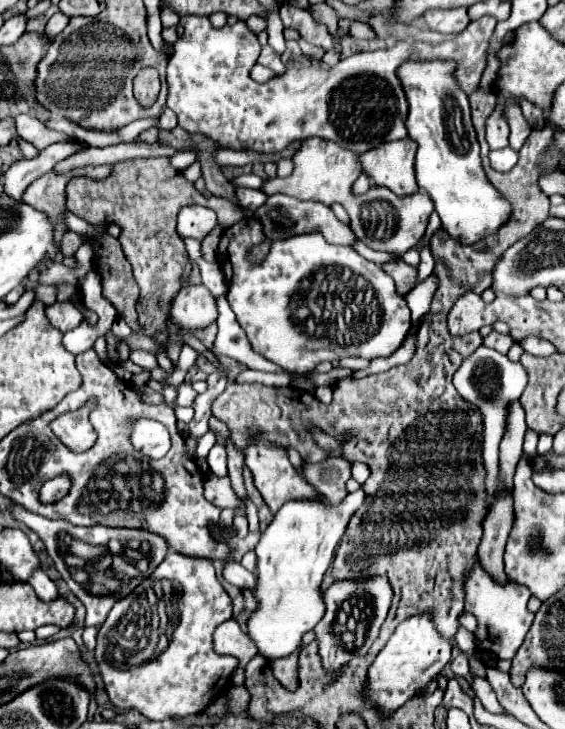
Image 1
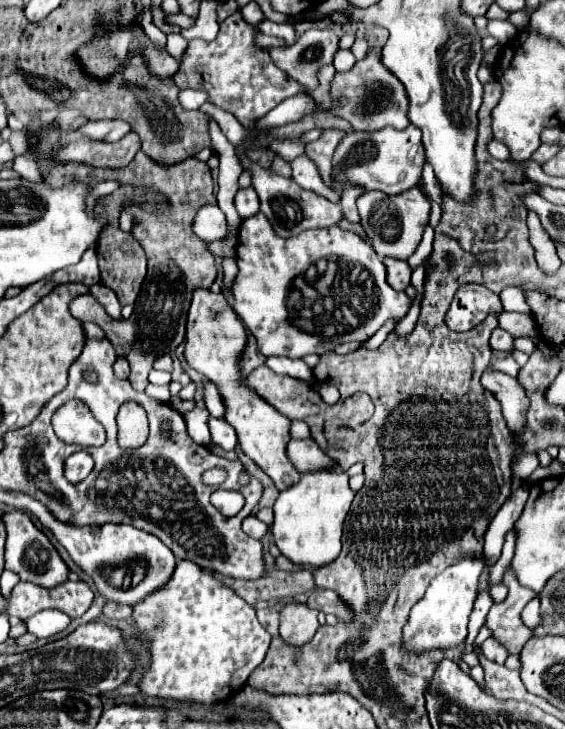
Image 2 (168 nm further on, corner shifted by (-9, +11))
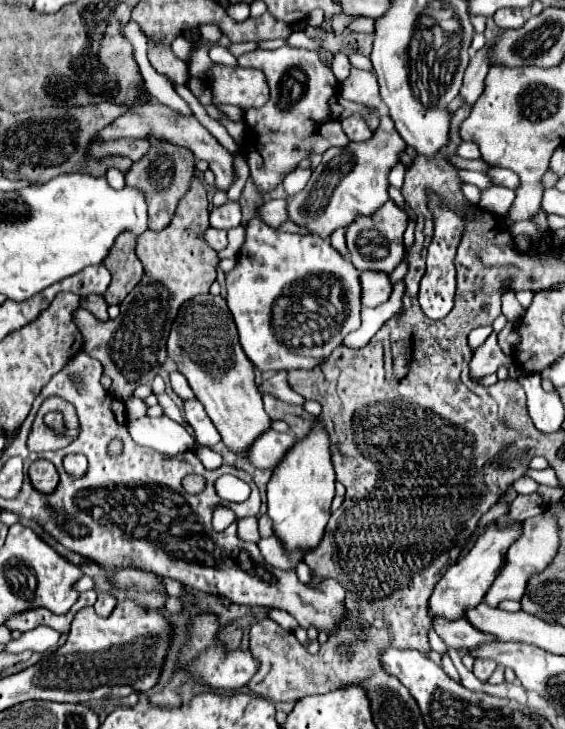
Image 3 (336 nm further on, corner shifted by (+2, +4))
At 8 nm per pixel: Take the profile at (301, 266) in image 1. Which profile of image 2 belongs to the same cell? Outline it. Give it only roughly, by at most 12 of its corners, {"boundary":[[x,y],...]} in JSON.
{"boundary":[[241,222],[233,308],[263,356],[401,322],[375,248]]}

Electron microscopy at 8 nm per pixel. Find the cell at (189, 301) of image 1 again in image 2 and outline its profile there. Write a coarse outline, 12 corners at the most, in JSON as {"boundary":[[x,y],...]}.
{"boundary":[[195,288],[185,358],[219,386],[241,450],[283,492],[291,420],[241,384],[245,328]]}

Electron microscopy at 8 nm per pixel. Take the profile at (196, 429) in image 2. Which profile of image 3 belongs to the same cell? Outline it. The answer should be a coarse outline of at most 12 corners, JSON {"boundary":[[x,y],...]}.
{"boundary":[[168,417],[126,419],[134,443],[168,457],[196,441]]}

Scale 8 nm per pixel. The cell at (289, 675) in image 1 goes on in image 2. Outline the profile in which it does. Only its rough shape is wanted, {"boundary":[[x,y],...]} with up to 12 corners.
{"boundary":[[287,602],[279,634],[291,648],[307,644],[319,628],[317,610]]}

